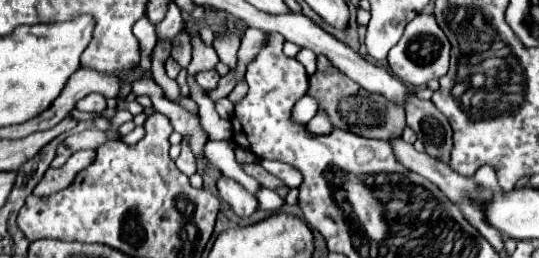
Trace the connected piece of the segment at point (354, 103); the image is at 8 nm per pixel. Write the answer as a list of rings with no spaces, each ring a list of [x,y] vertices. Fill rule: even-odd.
[[[318,55],[316,73],[310,77],[308,95],[318,101],[318,111],[328,113],[330,123],[336,129],[350,131],[360,137],[388,139],[392,131],[400,135],[406,125],[404,111],[400,111],[400,107],[392,107],[392,103],[388,103],[388,99],[380,99],[380,95],[368,95],[368,91],[364,91],[358,83],[352,83],[346,75],[340,75],[340,71],[336,71],[336,67],[332,67],[332,63],[324,59],[324,55]]]

